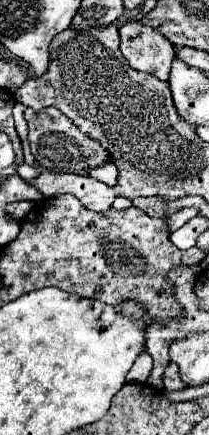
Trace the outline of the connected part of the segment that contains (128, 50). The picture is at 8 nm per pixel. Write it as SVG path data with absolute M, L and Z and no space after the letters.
M127 22L119 28L121 52L131 68L149 72L159 80L169 80L169 66L175 58L173 44L155 28L141 22Z

